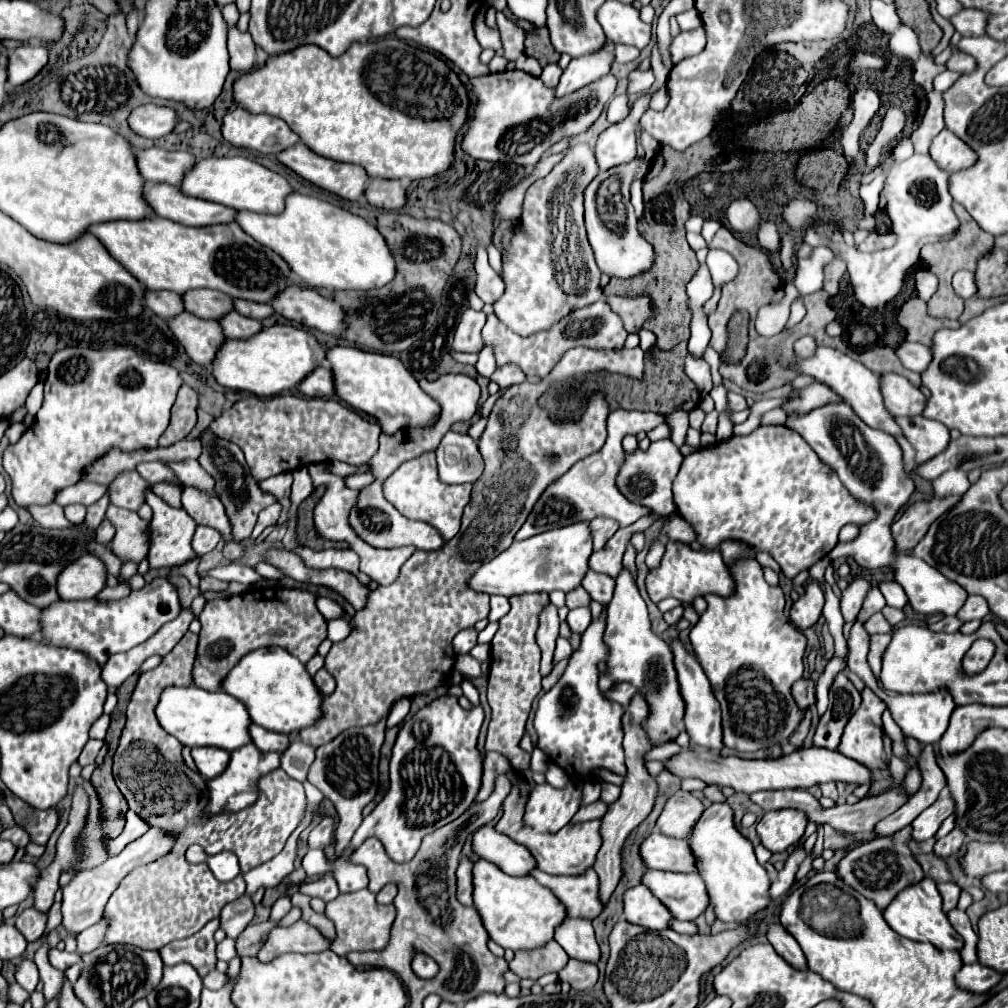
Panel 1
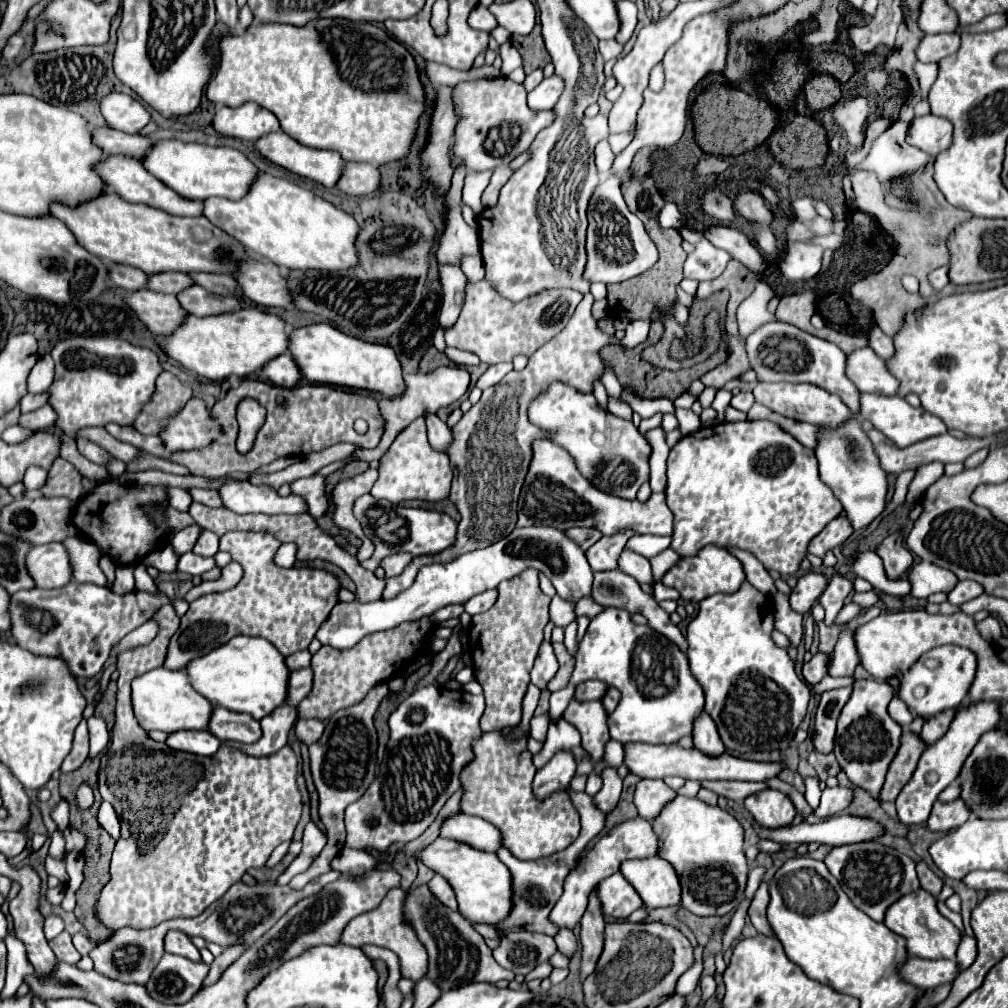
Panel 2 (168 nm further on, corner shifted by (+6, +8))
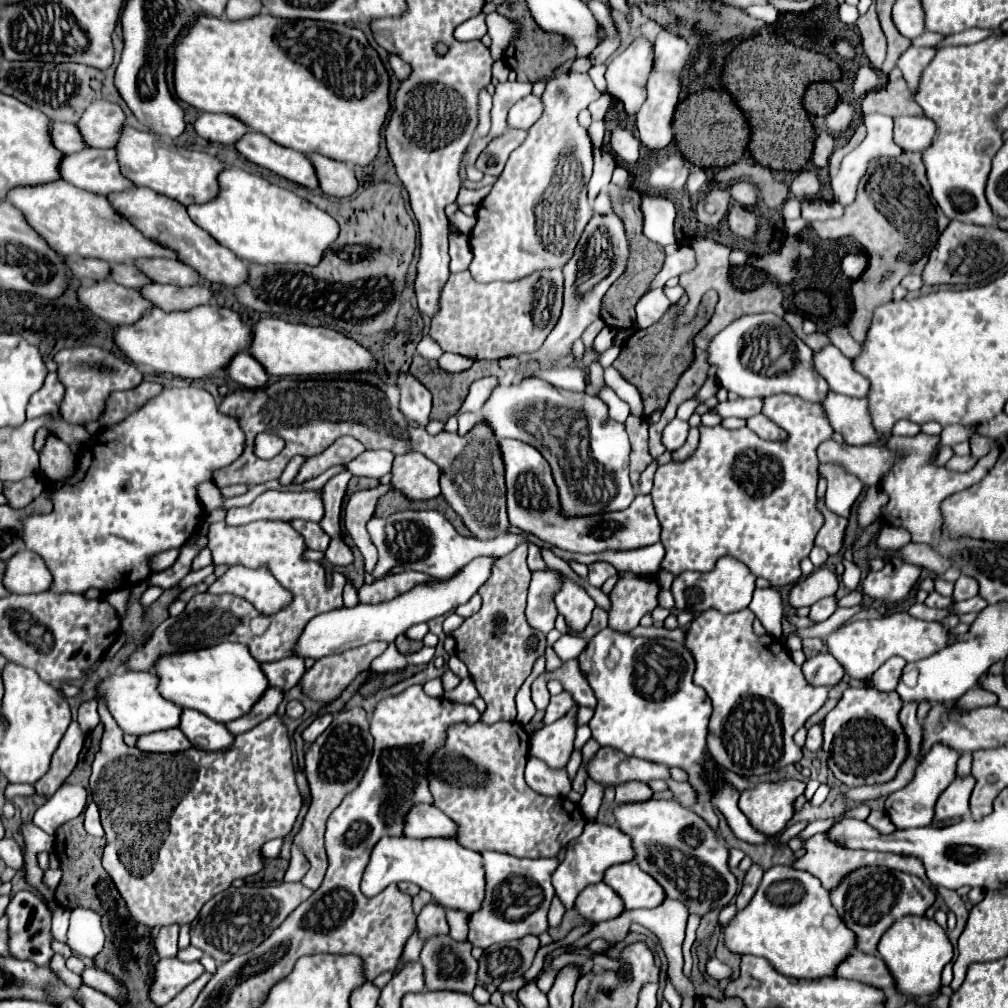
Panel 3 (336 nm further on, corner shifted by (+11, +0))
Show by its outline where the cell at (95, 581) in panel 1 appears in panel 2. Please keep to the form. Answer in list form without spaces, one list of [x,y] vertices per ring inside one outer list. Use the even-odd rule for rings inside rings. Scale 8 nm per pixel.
[[[59,542],[33,546],[25,556],[25,566],[37,588],[61,588],[73,578],[67,550]]]

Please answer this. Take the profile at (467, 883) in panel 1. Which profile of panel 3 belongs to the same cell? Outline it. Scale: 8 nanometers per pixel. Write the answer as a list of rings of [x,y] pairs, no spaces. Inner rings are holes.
[[[432,900],[428,904],[424,904],[424,908],[418,914],[418,930],[420,930],[420,938],[426,940],[428,936],[440,934],[440,932],[448,932],[448,922],[446,922],[446,910],[440,904],[434,904]]]

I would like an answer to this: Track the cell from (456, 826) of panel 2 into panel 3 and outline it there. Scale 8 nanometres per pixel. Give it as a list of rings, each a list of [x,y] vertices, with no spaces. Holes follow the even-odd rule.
[[[418,806],[408,812],[408,826],[404,832],[408,838],[456,838],[456,822],[440,812],[436,806]]]

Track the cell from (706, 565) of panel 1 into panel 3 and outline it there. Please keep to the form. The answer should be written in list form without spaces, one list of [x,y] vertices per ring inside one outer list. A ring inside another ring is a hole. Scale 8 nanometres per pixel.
[[[724,556],[716,562],[714,570],[710,572],[682,572],[674,578],[672,582],[672,594],[676,600],[678,610],[692,612],[694,616],[702,614],[708,608],[714,608],[724,614],[732,614],[738,610],[748,608],[752,602],[752,592],[754,592],[754,576],[752,572],[736,558]]]

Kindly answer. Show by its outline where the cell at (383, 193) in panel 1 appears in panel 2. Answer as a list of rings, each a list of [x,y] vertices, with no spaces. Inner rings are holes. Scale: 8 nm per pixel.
[[[345,162],[335,186],[347,196],[367,196],[379,188],[379,170],[373,164]]]

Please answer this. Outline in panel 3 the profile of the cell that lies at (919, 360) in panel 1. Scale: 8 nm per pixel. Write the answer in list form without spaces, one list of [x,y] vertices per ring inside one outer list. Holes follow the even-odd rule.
[[[834,328],[832,332],[828,332],[828,338],[834,342],[836,348],[844,350],[844,352],[848,354],[848,358],[858,356],[860,350],[862,350],[862,344],[856,342],[856,340],[850,336],[850,332],[848,332],[846,328]]]

